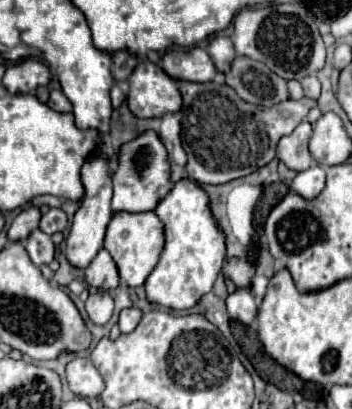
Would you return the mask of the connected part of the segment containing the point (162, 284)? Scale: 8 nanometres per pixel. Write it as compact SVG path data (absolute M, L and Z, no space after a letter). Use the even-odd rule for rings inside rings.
M188 178L174 184L172 192L154 210L164 224L166 244L160 262L146 280L146 296L164 308L186 310L192 308L200 296L212 290L216 276L226 258L226 236L214 220L208 192Z

